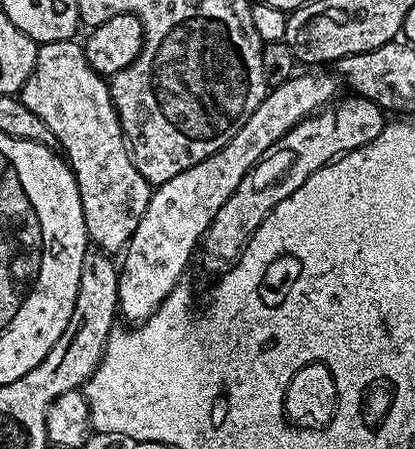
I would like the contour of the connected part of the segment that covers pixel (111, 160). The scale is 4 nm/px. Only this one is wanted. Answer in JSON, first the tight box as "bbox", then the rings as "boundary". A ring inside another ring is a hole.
{"bbox":[18,40,154,254],"boundary":[[[59,40],[37,47],[34,70],[21,86],[18,95],[28,109],[34,110],[34,114],[38,114],[38,118],[50,126],[57,145],[61,149],[64,147],[63,155],[78,186],[89,241],[109,254],[127,248],[134,230],[138,230],[138,222],[142,222],[142,214],[146,214],[146,206],[154,188],[146,182],[146,178],[142,178],[142,174],[138,174],[138,166],[134,166],[132,153],[128,151],[128,141],[120,125],[120,116],[112,101],[109,81],[96,73],[90,62],[86,62],[84,47],[79,41]]]}

